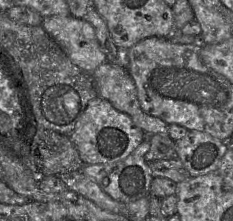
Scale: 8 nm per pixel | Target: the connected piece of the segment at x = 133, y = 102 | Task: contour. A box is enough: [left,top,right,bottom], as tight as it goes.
[91,62,168,134]

